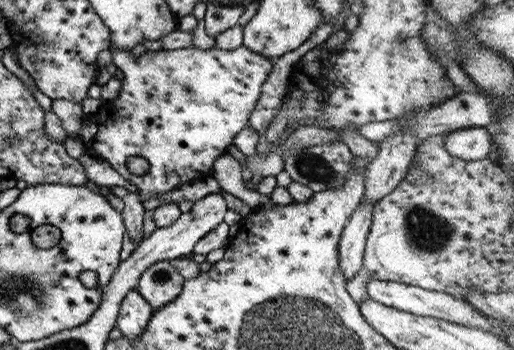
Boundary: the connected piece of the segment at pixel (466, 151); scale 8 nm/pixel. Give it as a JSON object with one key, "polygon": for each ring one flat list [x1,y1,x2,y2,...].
{"polygon":[[466,127,445,134,444,149,456,159,464,161,492,156,492,135,485,127]]}

